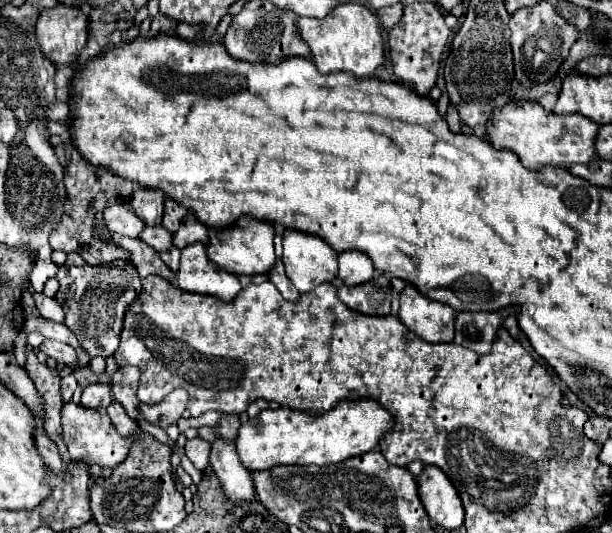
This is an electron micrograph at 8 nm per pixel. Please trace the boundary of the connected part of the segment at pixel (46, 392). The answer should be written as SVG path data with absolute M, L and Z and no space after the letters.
M34 352L28 354L26 358L26 372L30 376L30 380L34 382L38 394L44 400L44 410L46 410L46 418L44 418L44 430L46 434L56 442L60 456L64 462L70 462L66 444L62 442L62 428L60 428L60 408L62 408L62 396L60 396L60 374L56 368L48 368L46 364L42 364Z

